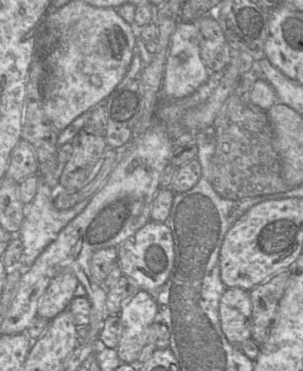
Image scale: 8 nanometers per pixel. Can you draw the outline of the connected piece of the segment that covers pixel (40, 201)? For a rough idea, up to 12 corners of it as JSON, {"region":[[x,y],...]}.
{"region":[[40,178],[18,237],[25,263],[36,258],[87,206],[54,207]]}

